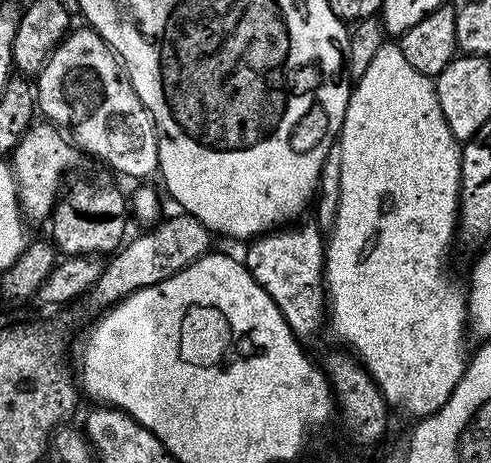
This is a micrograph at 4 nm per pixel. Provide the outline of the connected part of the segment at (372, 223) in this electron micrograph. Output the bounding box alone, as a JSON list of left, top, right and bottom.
[324,45,468,417]

